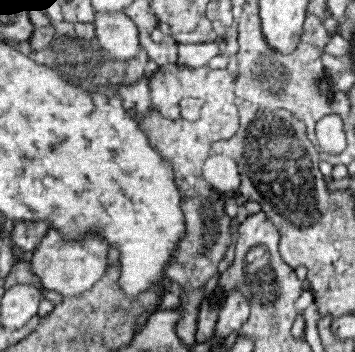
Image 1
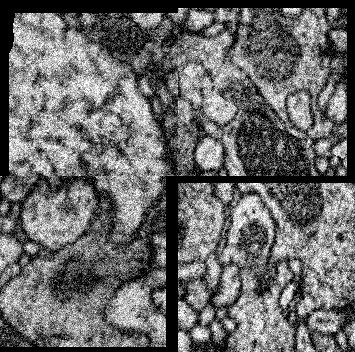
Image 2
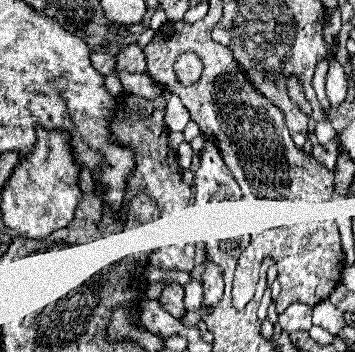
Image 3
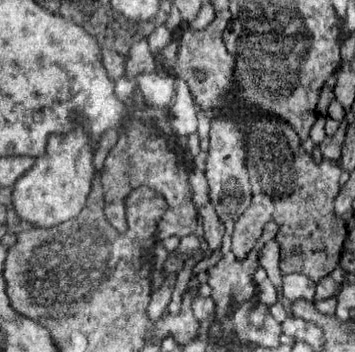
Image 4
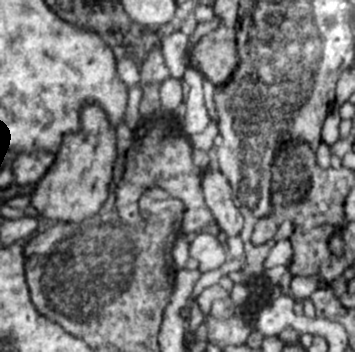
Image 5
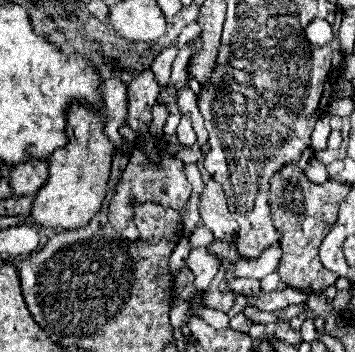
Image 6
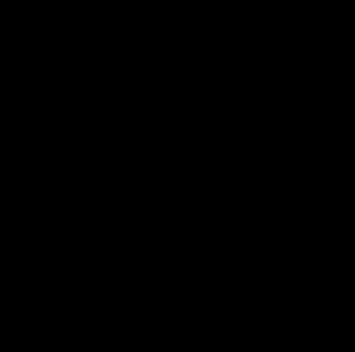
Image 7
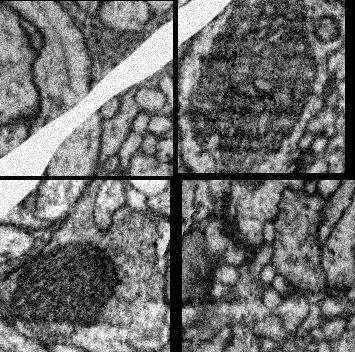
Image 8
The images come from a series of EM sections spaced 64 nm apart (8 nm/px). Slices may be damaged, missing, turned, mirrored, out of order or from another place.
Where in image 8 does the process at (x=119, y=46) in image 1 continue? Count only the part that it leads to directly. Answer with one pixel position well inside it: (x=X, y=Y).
(x=127, y=12)

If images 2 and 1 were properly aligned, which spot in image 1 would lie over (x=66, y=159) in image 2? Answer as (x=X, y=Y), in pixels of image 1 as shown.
(x=56, y=186)

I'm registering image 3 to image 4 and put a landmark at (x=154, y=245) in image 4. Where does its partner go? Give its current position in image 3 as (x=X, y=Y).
(x=151, y=277)

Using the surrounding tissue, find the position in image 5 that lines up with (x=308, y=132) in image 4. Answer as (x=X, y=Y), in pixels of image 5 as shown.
(x=324, y=129)

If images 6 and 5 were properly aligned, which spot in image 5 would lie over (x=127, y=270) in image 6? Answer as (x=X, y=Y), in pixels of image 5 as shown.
(x=132, y=256)

